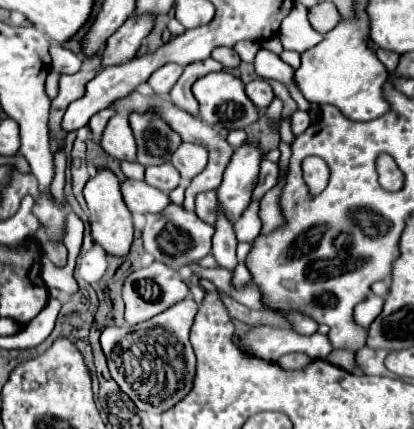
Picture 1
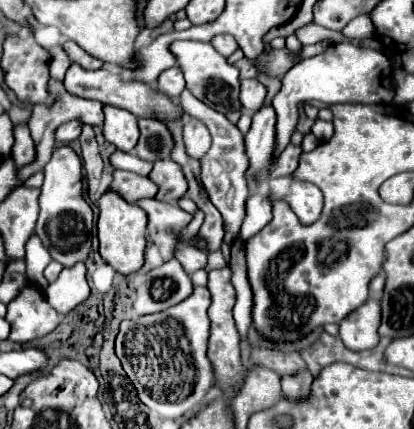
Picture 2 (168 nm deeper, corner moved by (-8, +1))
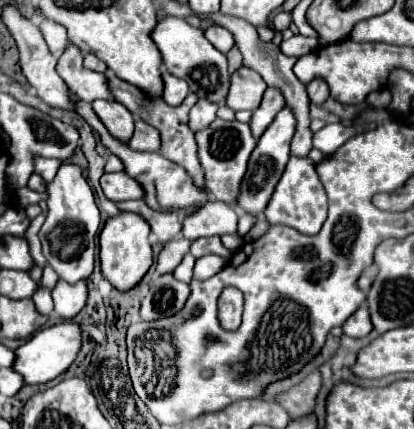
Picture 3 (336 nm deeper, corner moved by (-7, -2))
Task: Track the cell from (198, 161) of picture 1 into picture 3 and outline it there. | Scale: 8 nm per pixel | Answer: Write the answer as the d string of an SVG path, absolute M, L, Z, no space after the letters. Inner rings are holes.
M199 100L189 112L189 126L191 126L191 130L197 132L197 130L207 128L217 118L215 116L217 108L219 108L219 104L211 104L211 100Z

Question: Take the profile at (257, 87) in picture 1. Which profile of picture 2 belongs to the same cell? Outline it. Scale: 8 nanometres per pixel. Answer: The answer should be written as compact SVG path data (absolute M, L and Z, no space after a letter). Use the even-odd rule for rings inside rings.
M242 79L240 85L240 101L244 105L244 109L256 113L266 99L266 87L258 81L258 79Z

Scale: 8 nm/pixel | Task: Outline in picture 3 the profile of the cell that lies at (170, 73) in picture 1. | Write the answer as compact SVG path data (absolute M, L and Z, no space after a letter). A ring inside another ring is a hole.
M163 72L163 82L165 82L163 100L171 106L179 106L189 94L189 84L185 80L179 80L179 78L171 76L169 72Z

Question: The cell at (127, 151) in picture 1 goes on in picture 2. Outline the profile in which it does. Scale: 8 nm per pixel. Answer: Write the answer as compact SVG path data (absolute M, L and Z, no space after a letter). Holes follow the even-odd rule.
M104 105L104 137L108 143L112 143L120 151L132 151L138 141L138 125L136 117L126 111L112 105Z

